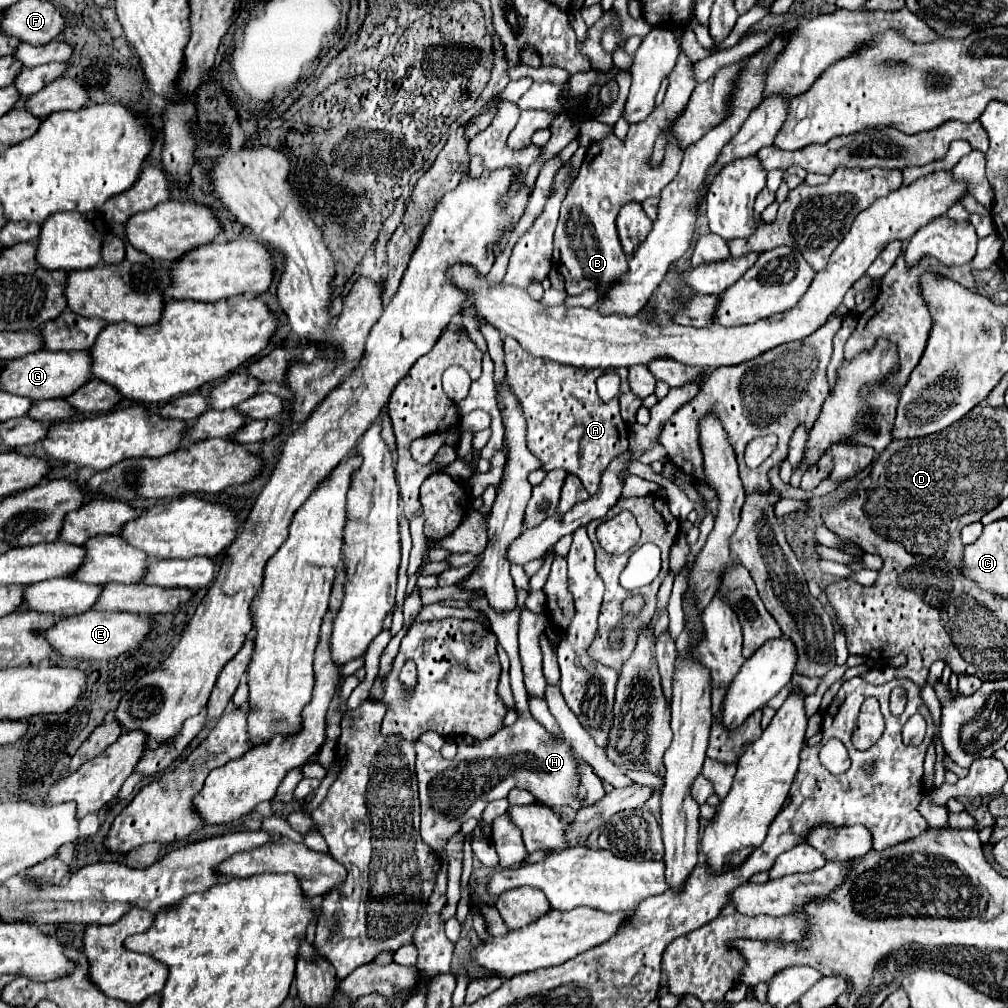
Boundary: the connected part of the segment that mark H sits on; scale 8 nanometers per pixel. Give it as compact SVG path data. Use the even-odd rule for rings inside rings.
M485 598L477 600L475 610L483 610L491 620L491 630L497 634L499 644L505 648L511 660L511 688L515 696L515 706L521 712L517 722L509 728L497 730L493 738L479 744L467 746L459 744L453 760L445 760L439 752L431 750L423 742L415 742L417 750L417 778L419 778L419 800L421 800L421 838L435 852L443 850L447 840L459 832L461 824L469 818L481 822L481 814L491 800L505 798L515 786L525 788L535 794L537 800L547 802L551 808L585 808L585 798L581 794L581 778L577 772L577 756L573 746L563 736L549 734L527 708L527 690L523 684L523 668L519 656L518 606L509 614L497 614L491 610Z

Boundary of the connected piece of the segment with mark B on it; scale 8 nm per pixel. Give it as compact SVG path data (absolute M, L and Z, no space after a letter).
M681 52L677 66L669 74L669 88L663 104L659 104L645 122L633 124L625 142L613 136L611 140L603 140L587 150L579 176L561 204L561 216L555 230L555 268L563 274L569 296L577 296L587 288L609 290L627 272L627 258L617 238L615 218L621 206L627 202L643 202L649 196L659 196L661 190L677 176L683 158L677 144L667 146L669 150L665 152L665 160L657 168L649 166L649 156L657 136L671 126L673 118L677 118L689 102L689 96L697 86L693 68L695 62Z

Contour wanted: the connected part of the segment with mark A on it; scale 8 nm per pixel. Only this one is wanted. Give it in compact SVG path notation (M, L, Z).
M509 336L505 338L505 368L509 388L525 414L529 450L543 462L545 470L569 470L583 482L589 494L595 494L609 462L629 446L629 428L619 414L619 398L603 402L597 394L595 380L603 370L575 368L549 358L535 358Z

